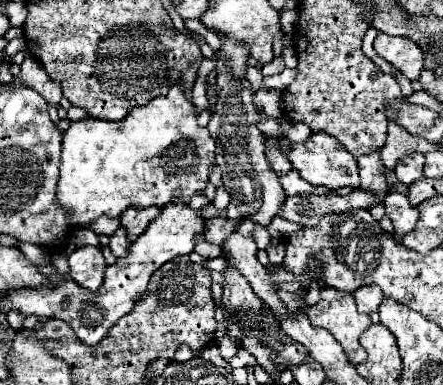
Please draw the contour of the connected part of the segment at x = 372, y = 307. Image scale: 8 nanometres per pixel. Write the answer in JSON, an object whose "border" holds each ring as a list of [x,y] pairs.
{"border":[[[365,285],[353,293],[353,299],[359,313],[373,313],[383,301],[383,291],[377,285]]]}

